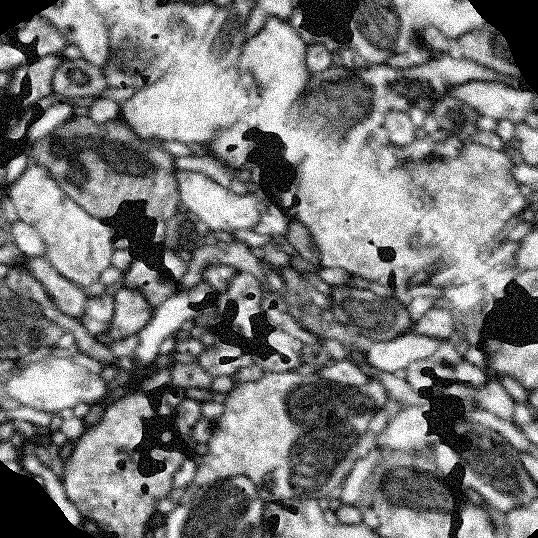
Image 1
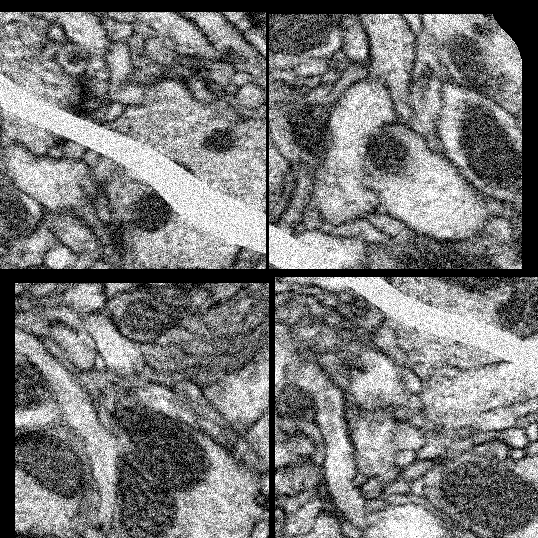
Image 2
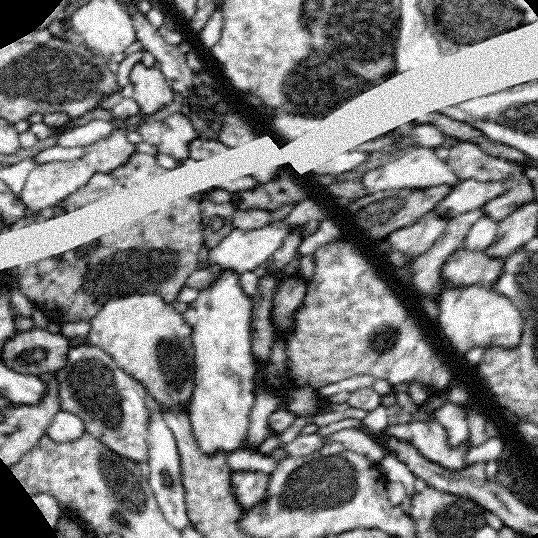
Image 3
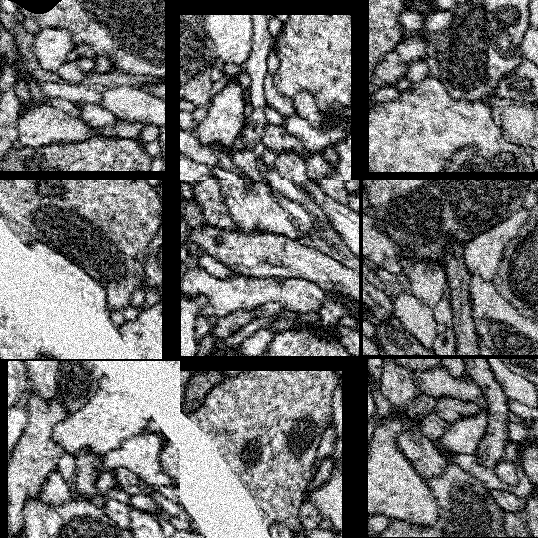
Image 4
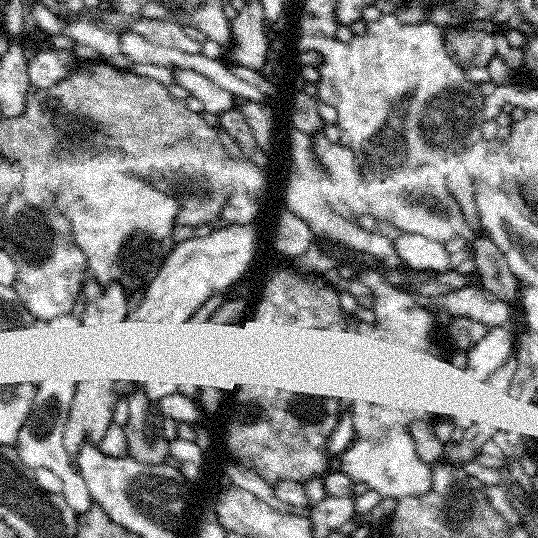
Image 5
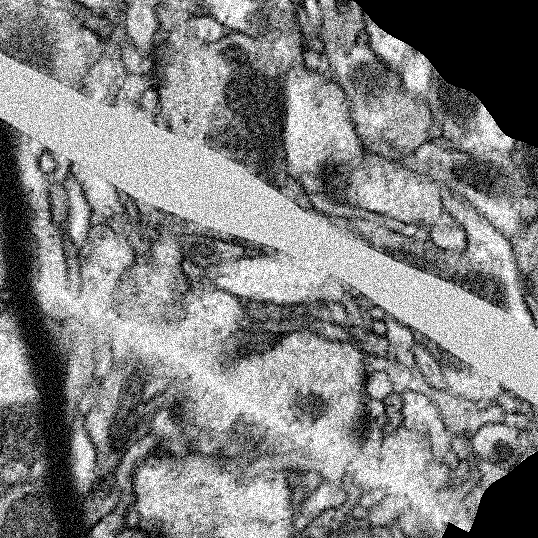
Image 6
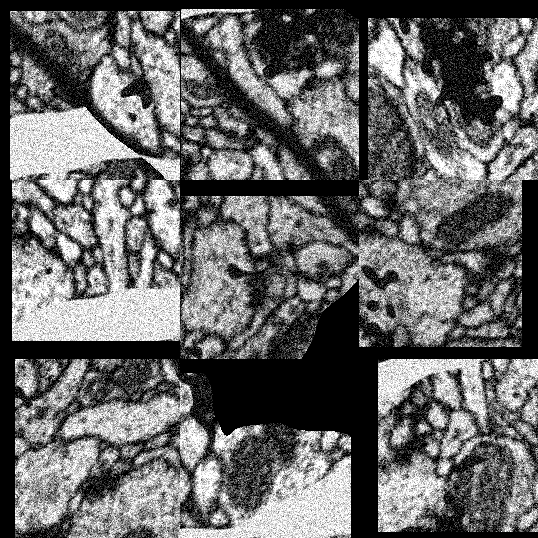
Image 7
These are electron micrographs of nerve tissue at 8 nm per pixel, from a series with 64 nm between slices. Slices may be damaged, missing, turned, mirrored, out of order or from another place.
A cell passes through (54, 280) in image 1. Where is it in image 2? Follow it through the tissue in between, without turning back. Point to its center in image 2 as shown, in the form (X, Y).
(436, 445)

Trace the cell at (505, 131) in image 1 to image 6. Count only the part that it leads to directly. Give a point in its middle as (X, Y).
(442, 474)

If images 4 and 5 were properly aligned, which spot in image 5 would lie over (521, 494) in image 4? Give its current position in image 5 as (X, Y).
(510, 469)

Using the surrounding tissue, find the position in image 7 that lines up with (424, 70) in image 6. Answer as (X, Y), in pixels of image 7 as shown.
(216, 465)

